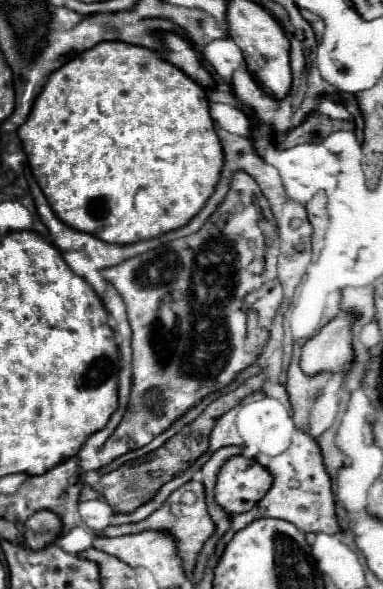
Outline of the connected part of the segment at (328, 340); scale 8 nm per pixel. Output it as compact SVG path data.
M342 314L330 320L302 348L300 368L306 374L344 372L352 362L352 322L354 316Z

